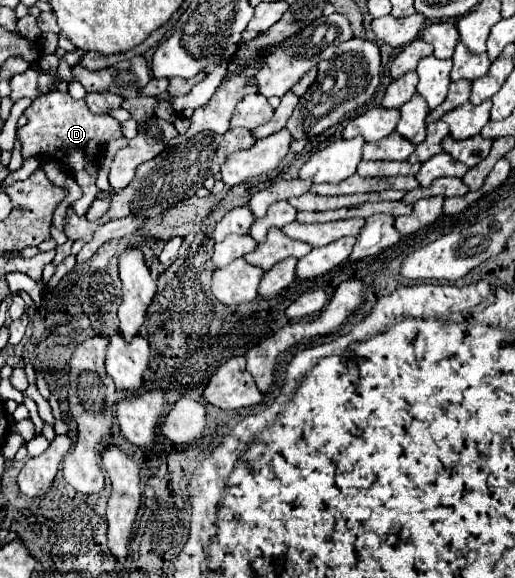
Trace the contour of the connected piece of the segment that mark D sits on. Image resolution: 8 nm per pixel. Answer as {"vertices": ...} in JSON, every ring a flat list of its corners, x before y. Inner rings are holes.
{"vertices":[[51,91,47,95,41,95,39,99,33,101,33,105,25,111,29,123,17,131,17,137,23,143,23,157,31,155,43,155,43,157,57,157,61,165,65,167,67,173,77,181,77,185,83,189,83,197,73,203,73,209,77,215,83,215,93,199,97,197,99,189,95,187,97,179,97,165,95,157,99,149,111,141,111,139,121,139,121,125,109,115,95,115,87,109,87,105,81,101,75,101,69,93,61,91]]}

